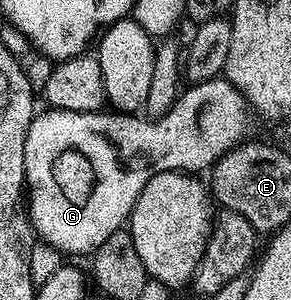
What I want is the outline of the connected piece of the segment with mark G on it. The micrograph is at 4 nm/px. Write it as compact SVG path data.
M207 78L205 82L193 82L187 88L189 90L185 89L167 113L157 120L132 112L83 114L48 108L45 114L37 113L26 132L24 145L24 185L30 199L33 231L61 255L91 255L102 240L107 240L131 219L142 188L155 174L167 170L207 171L225 152L239 146L245 137L244 125L248 122L250 110L227 78Z

